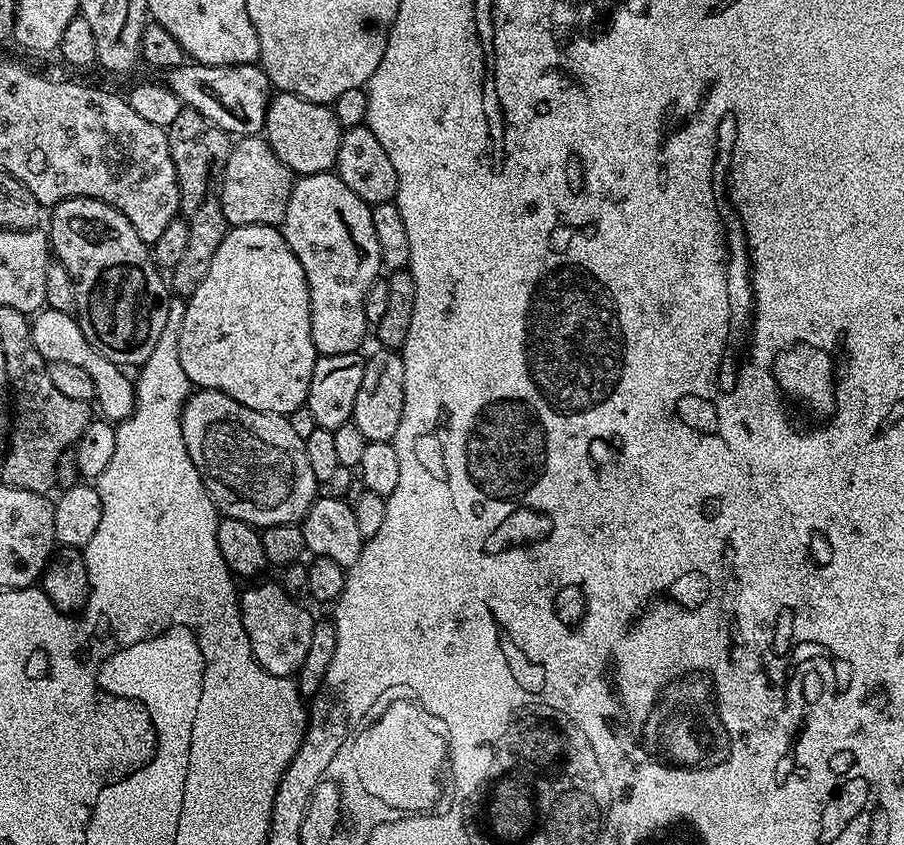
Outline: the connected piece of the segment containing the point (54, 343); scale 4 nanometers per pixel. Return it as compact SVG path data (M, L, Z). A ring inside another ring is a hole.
M45 307L35 313L31 321L34 346L38 346L38 354L42 354L44 360L70 362L73 366L86 370L86 374L90 374L90 382L94 382L94 404L98 412L100 407L99 415L103 419L119 422L132 416L132 411L136 409L136 386L133 377L128 377L124 373L127 371L121 365L110 362L106 354L90 346L90 338L82 334L80 321L73 313Z

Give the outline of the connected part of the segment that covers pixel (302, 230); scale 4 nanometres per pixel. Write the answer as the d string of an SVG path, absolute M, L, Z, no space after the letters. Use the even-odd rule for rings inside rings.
M335 171L300 176L292 185L290 202L286 202L282 231L284 241L306 274L310 298L310 334L317 353L329 356L357 351L364 340L364 331L369 331L370 328L364 313L366 290L370 290L382 272L378 237L374 235L374 218L370 205L358 198L358 194L354 194L354 190L350 190L350 186L346 186L346 182L342 182Z

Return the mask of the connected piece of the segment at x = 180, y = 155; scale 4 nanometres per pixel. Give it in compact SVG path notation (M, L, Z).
M183 108L166 131L170 142L170 158L174 158L174 170L178 174L179 215L186 226L190 226L190 243L178 266L170 270L170 288L177 297L187 298L194 294L194 290L198 290L198 286L202 286L202 278L206 278L206 270L210 270L210 262L214 262L214 254L218 246L222 246L222 238L230 227L222 214L220 177L232 153L234 140L227 132L214 126L214 122L202 118L202 114L193 108Z

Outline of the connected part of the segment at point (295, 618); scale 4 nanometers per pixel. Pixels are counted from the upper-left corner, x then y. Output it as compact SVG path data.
M252 582L248 589L241 591L239 593L240 598L240 613L242 614L242 626L246 630L246 638L250 638L250 650L254 654L254 658L258 661L260 665L266 669L270 674L275 676L287 676L289 678L295 677L300 671L302 662L306 662L306 653L308 647L310 646L310 634L314 634L314 616L311 616L306 609L303 608L299 603L301 602L297 597L291 596L286 589L279 583L273 582L273 584L256 584L260 582Z

